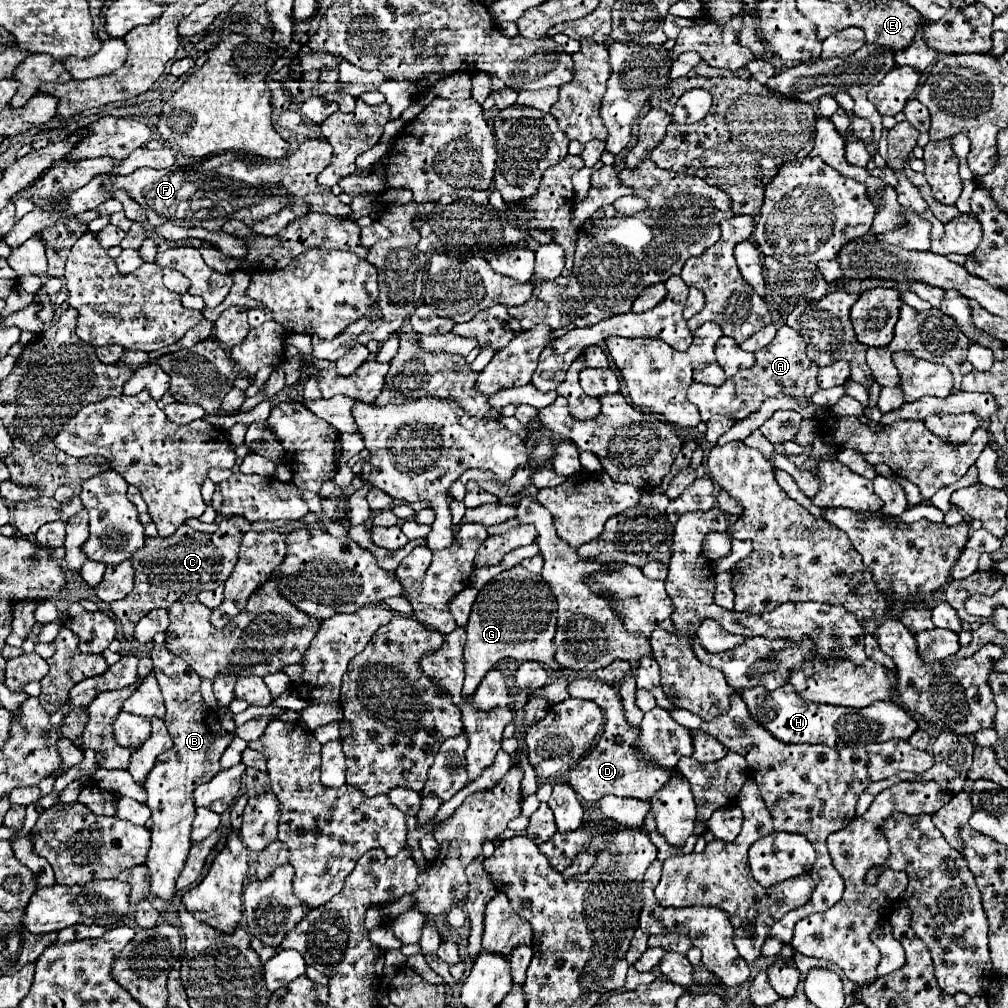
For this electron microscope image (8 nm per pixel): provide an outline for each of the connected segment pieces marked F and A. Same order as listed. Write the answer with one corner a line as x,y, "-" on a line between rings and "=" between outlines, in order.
306,140
304,144
300,144
298,150
294,150
288,158
280,162
268,162
258,156
246,156
246,160
250,160
246,164
246,178
242,178
242,158
244,154
240,154
240,162
238,162
238,152
226,152
198,164
188,164
188,166
174,164
174,168
168,170
140,168
128,176
116,176
116,178
96,176
84,188
68,196
68,204
64,210
62,204
50,204
50,206
38,204
32,212
28,212
22,220
16,222
16,226
4,238
4,242
10,248
18,248
30,236
54,226
62,218
62,214
78,216
80,212
94,210
100,202
110,198
108,194
98,190
100,184
106,184
108,190
118,190
118,188
128,190
130,196
134,196
134,200
146,210
148,222
152,226
174,222
176,226
204,228
210,232
218,232
222,228
222,222
226,220
240,220
248,226
254,226
254,222
262,222
270,218
270,214
286,208
286,204
290,204
290,196
298,196
300,200
306,200
306,204
310,204
310,210
340,216
340,218
350,218
350,206
340,202
340,198
334,196
332,192
322,192
322,186
316,182
316,176
322,172
322,168
330,164
332,158
332,148
326,140
=
780,326
776,338
762,350
756,350
756,364
750,370
738,372
734,378
728,378
722,386
692,384
688,388
688,400
694,402
700,410
704,422
714,414
724,414
736,420
746,418
752,412
758,412
766,398
782,396
812,396
818,390
816,384
818,366
806,356
806,344
798,332
788,326

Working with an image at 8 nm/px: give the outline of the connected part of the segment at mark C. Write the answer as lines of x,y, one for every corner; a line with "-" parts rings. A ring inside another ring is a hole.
242,516
234,518
224,518
220,522
220,528
214,534
204,534
188,524
182,524
172,536
162,538
162,536
146,536
146,544
134,552
134,588
126,600
118,600
110,604
110,610
114,616
122,622
124,636
128,640
134,640
134,626
136,622
148,614
154,608
170,608
180,596
186,594
200,594
204,590
214,590
220,584
226,582
230,576
236,560
238,560
238,550
242,536
250,530
278,530
284,532
285,520
276,522
250,522

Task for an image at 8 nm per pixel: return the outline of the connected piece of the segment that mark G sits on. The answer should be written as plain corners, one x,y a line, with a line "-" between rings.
514,566
494,580
490,580
480,592
472,606
470,620
466,624
466,680
462,696
470,698
480,680
488,670
496,666
498,660
516,658
516,660
536,660
544,662
548,668
558,670
560,664
554,660
554,630
556,630
556,598
550,586
538,574
526,572
522,566

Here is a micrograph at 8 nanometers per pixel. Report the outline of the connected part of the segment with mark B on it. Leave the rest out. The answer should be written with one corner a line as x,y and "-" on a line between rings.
154,646
150,652
154,660
154,674
158,678
164,704
166,704
166,728
174,740
174,746
156,758
154,768
146,776
144,790
148,792
148,806
152,810
152,846
146,858
150,870
150,892
164,904
174,900
174,882
184,868
190,850
190,830
194,820
192,792
196,786
208,782
220,770
220,756
230,742
220,742
228,732
220,728
216,712
208,708
200,696
198,674
166,646

